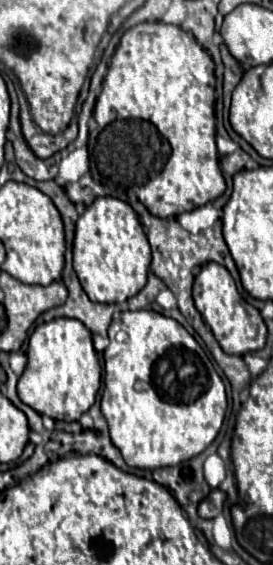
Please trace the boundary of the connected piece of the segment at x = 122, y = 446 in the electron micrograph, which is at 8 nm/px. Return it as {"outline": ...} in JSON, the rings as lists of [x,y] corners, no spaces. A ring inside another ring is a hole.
{"outline":[[[138,310],[138,312],[122,312],[118,314],[112,324],[110,324],[110,330],[108,330],[108,336],[110,336],[110,346],[106,348],[104,352],[104,370],[106,370],[106,378],[104,378],[104,394],[102,394],[102,414],[108,422],[108,428],[110,428],[110,438],[114,442],[114,446],[122,452],[124,460],[128,466],[132,468],[142,468],[142,470],[154,470],[154,468],[164,468],[164,466],[176,466],[184,460],[190,460],[194,456],[198,456],[200,452],[204,452],[210,442],[216,438],[222,422],[224,422],[224,414],[226,414],[226,406],[228,406],[228,400],[226,400],[226,390],[224,390],[224,382],[222,378],[218,376],[218,372],[214,370],[210,358],[206,356],[206,352],[202,350],[202,346],[194,340],[194,336],[180,324],[176,322],[174,318],[168,318],[168,316],[162,316],[154,310]],[[120,332],[125,332],[127,335],[126,342],[118,342],[116,336]]]}

